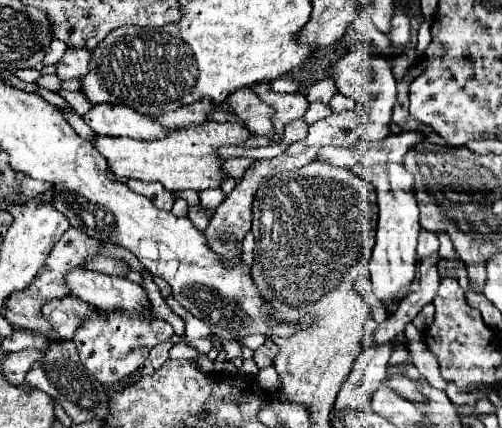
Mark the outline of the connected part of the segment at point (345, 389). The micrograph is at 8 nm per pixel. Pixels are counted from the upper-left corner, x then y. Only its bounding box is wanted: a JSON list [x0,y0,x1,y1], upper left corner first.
[334,343,390,411]

